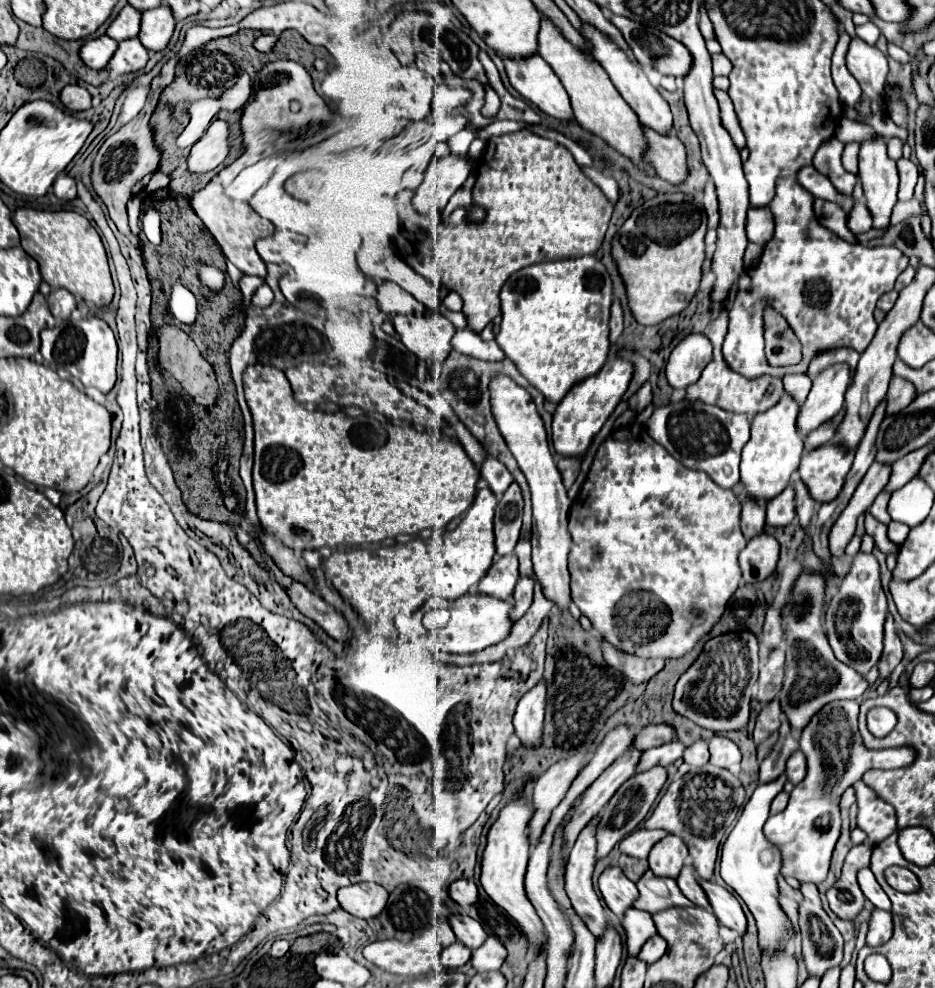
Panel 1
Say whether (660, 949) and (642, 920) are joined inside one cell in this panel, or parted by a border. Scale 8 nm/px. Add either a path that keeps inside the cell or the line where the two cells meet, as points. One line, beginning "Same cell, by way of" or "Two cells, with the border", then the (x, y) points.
Two cells, with the border (638, 956), (640, 954), (640, 949), (642, 949), (642, 947), (644, 946), (644, 943), (646, 943), (648, 939), (651, 939), (654, 935), (657, 934)

